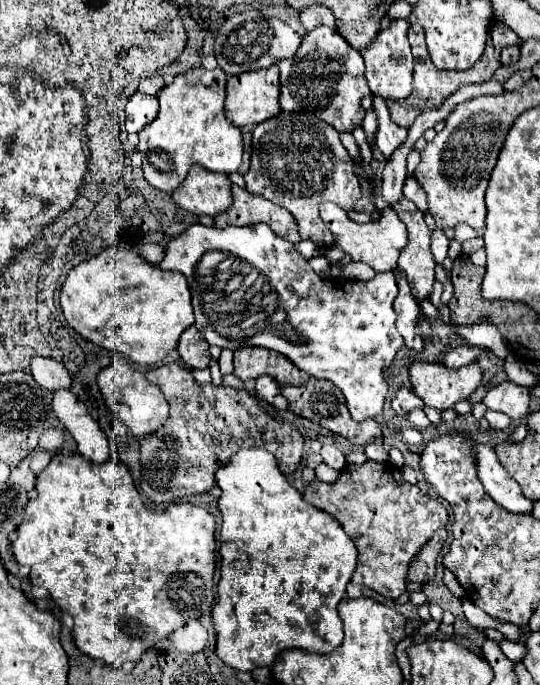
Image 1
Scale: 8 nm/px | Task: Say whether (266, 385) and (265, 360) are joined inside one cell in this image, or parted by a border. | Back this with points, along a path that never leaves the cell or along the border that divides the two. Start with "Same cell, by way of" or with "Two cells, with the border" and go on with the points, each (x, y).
Two cells, with the border (252, 382), (254, 379), (259, 378), (259, 376), (269, 375), (272, 376), (280, 385)

